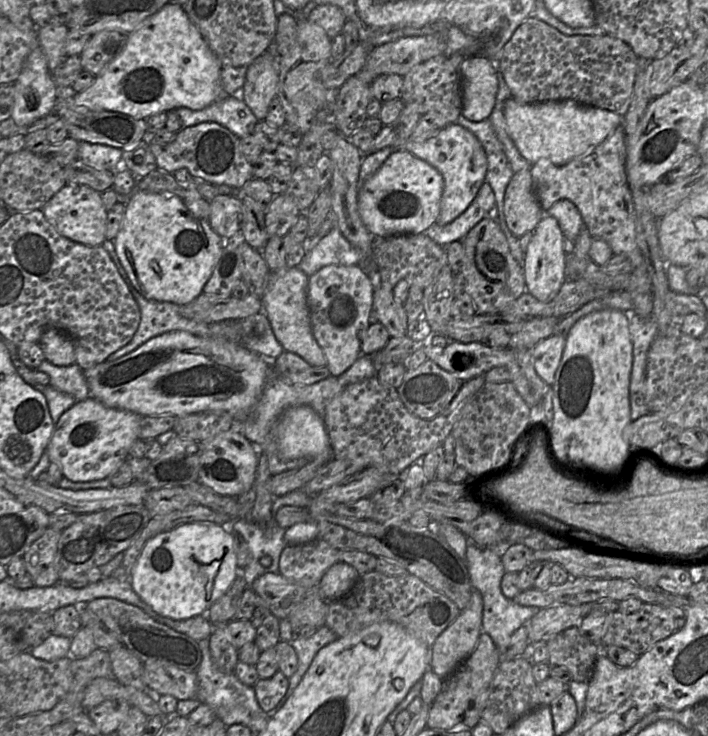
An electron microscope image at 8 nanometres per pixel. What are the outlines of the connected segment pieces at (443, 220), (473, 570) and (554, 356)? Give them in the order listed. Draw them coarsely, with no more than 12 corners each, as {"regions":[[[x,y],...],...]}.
{"regions":[[[448,124],[411,152],[442,175],[439,225],[472,203],[487,157],[474,134]],[[469,543],[465,563],[483,598],[482,630],[497,648],[539,608],[503,594],[495,548]],[[553,334],[533,349],[537,374],[555,381],[566,336]]]}

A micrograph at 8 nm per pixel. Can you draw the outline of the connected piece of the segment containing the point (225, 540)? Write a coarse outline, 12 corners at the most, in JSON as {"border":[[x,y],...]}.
{"border":[[188,522],[130,577],[158,614],[206,615],[237,576],[234,536]]}

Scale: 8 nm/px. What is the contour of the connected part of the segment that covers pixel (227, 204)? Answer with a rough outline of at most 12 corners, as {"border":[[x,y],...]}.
{"border":[[232,195],[210,202],[208,222],[222,238],[240,230],[242,203]]}

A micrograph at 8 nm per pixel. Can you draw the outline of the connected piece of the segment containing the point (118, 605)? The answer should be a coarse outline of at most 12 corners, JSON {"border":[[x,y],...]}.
{"border":[[115,598],[83,605],[142,663],[194,671],[198,642]]}

